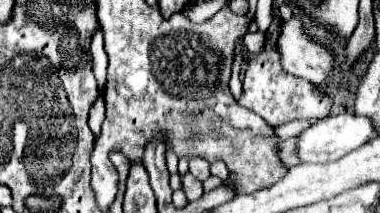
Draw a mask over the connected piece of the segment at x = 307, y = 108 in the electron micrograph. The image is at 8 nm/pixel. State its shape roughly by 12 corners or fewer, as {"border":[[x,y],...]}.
{"border":[[277,46],[247,60],[239,104],[269,126],[327,118],[331,98],[287,74]]}

